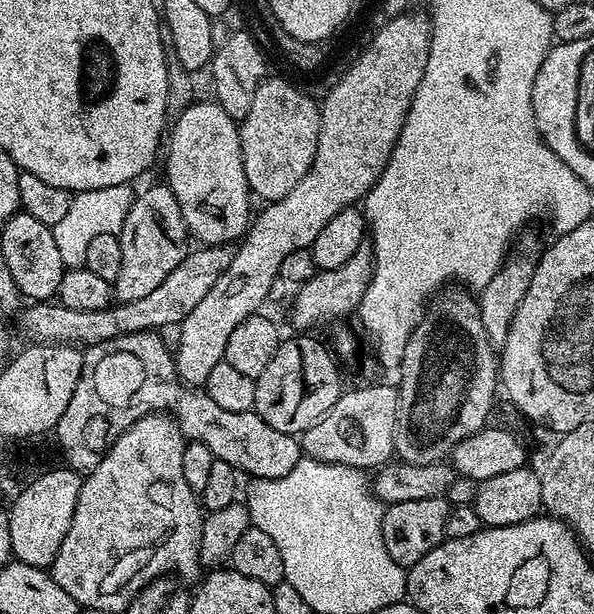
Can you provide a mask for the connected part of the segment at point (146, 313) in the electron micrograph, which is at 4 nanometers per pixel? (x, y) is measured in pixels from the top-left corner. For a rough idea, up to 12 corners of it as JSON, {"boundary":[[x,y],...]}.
{"boundary":[[202,245],[140,301],[102,311],[31,302],[31,344],[88,348],[177,328],[232,265]]}

